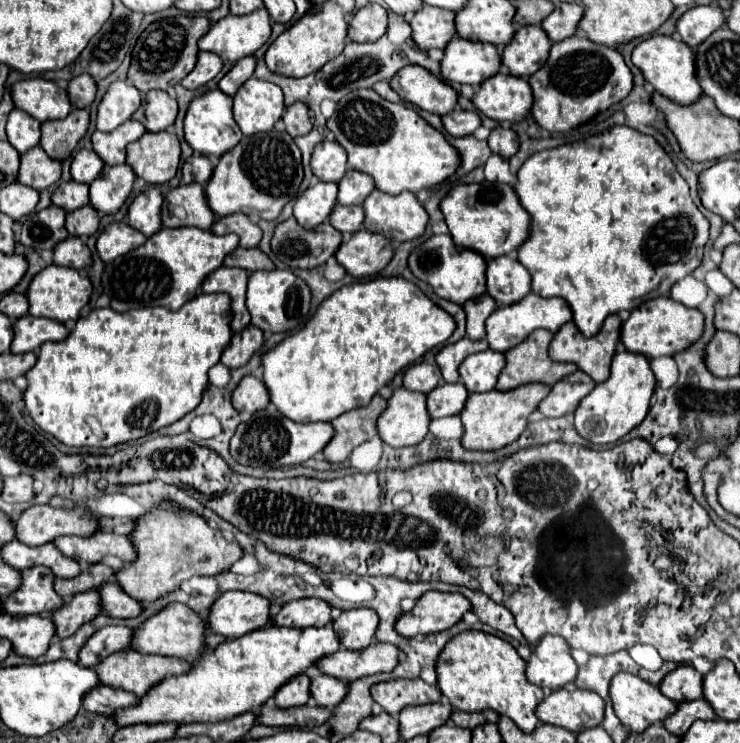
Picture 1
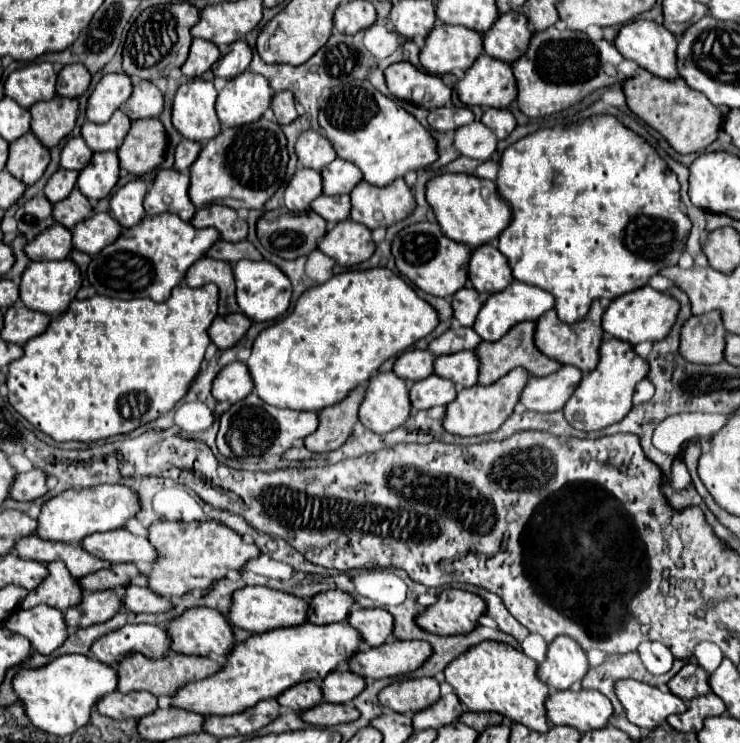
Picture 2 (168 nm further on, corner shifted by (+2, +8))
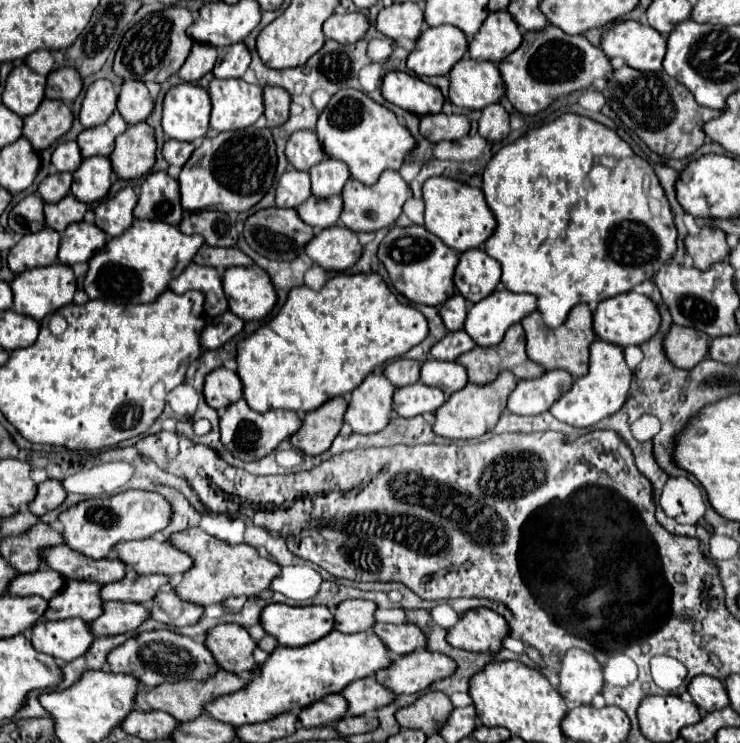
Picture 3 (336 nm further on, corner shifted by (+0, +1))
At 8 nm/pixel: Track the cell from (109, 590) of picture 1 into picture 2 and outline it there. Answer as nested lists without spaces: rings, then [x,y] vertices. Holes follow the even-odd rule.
[[[128,584],[124,586],[122,608],[126,612],[164,612],[164,610],[170,610],[172,604],[164,598],[158,598],[158,594],[150,592],[150,588]]]

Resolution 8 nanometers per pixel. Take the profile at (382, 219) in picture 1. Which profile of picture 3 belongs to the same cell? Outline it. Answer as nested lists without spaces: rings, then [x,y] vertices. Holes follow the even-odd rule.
[[[384,171],[380,175],[380,179],[368,187],[356,179],[348,179],[344,189],[342,189],[342,201],[344,201],[344,209],[340,213],[340,221],[354,233],[366,233],[366,231],[378,231],[382,227],[392,227],[396,223],[396,219],[402,213],[402,205],[406,199],[412,197],[410,187],[406,185],[406,181],[398,175],[398,171]]]

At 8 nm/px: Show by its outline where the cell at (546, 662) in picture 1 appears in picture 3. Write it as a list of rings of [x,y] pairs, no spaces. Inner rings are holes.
[[[570,649],[562,657],[558,691],[564,699],[590,705],[592,697],[602,693],[602,687],[604,687],[602,665],[596,661],[594,655],[582,649]]]

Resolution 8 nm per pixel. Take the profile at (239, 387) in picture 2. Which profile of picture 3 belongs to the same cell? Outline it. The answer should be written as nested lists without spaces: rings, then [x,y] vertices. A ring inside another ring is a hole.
[[[218,367],[208,373],[204,381],[204,399],[210,407],[224,409],[232,405],[238,397],[242,397],[242,387],[236,371],[228,371],[224,367]]]

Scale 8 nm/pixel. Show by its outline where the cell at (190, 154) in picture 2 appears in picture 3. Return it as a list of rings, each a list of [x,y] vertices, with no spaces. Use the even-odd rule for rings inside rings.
[[[168,139],[162,147],[164,159],[176,167],[182,167],[192,155],[192,151],[194,151],[194,143],[184,143],[184,141],[174,141],[174,139]]]

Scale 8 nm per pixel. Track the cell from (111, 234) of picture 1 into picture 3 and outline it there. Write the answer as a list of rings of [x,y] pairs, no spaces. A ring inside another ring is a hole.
[[[80,221],[72,223],[72,227],[66,227],[60,239],[60,249],[58,249],[58,261],[64,265],[74,265],[74,263],[86,263],[104,247],[106,235],[92,223]]]

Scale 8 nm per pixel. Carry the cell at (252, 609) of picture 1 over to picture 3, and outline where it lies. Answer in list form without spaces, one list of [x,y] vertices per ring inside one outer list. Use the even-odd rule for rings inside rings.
[[[272,603],[262,611],[262,627],[284,647],[304,647],[334,629],[334,615],[324,605],[290,607]]]

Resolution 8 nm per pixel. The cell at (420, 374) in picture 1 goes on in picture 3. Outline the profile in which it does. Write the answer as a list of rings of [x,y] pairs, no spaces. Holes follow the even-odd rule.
[[[396,359],[384,369],[384,377],[394,385],[394,387],[404,387],[412,385],[420,379],[420,361],[412,359]]]

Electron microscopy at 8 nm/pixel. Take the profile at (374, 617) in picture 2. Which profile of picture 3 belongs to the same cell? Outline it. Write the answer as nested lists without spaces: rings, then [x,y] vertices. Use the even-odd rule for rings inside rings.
[[[376,623],[374,627],[376,635],[388,643],[388,649],[394,655],[408,655],[416,649],[426,647],[426,635],[418,625],[404,623],[404,625],[392,625],[392,623]]]

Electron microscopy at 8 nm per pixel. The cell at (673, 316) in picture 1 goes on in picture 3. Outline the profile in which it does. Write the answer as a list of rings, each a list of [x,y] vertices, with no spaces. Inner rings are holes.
[[[622,293],[610,299],[604,299],[598,303],[596,311],[592,313],[592,325],[594,325],[594,333],[608,343],[626,347],[626,345],[642,345],[644,341],[648,341],[660,327],[660,313],[656,309],[656,305],[646,297],[646,295],[638,295],[638,293]]]

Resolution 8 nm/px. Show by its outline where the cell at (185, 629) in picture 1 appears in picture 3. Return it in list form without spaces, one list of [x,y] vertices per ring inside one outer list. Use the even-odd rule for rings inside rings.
[[[224,623],[208,633],[206,647],[214,653],[218,665],[230,673],[254,671],[258,663],[254,661],[254,649],[258,643],[248,635],[248,631],[236,623]]]

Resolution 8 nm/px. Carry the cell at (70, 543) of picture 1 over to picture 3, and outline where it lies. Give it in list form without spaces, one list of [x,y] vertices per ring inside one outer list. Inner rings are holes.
[[[132,541],[116,545],[120,561],[140,573],[162,573],[162,575],[178,575],[186,573],[194,563],[190,555],[176,549],[170,541]]]

